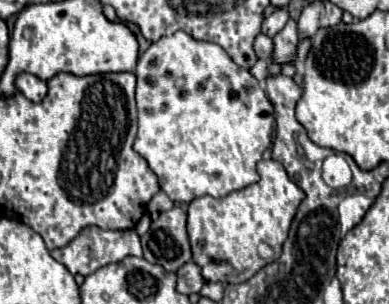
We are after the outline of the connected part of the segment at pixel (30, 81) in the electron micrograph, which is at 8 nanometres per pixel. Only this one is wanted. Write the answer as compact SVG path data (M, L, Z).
M20 74L16 78L16 86L18 90L32 102L42 102L48 94L48 84L32 74Z

